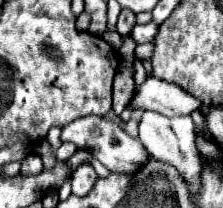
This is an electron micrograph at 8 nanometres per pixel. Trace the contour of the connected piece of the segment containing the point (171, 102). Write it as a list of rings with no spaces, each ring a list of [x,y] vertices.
[[[149,76],[141,84],[141,88],[135,94],[135,98],[131,100],[131,104],[120,114],[120,118],[125,122],[128,121],[133,110],[137,110],[137,108],[153,110],[153,112],[159,112],[165,116],[179,116],[179,114],[191,114],[199,106],[201,106],[201,102],[197,98],[193,98],[191,94],[187,94],[181,86]]]

